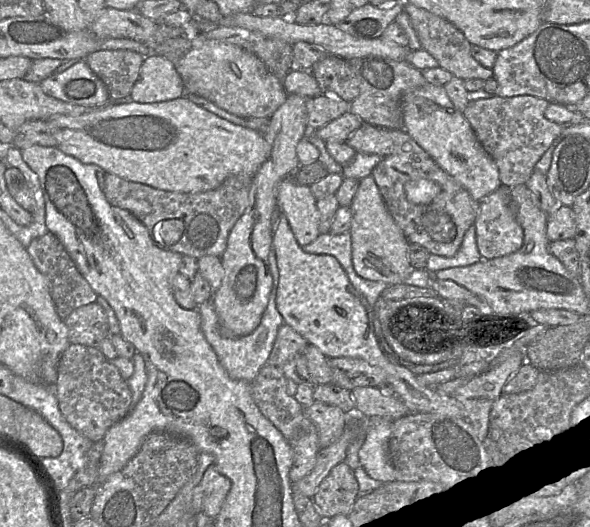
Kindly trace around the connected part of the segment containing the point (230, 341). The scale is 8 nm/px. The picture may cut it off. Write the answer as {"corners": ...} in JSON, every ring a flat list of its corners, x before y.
{"corners":[[273,243,270,248,268,260,273,277,273,286,261,322,251,334,238,338,226,338,222,336,219,330,218,315,214,307,213,297,197,307,197,310,201,315,201,330,206,340,215,351,219,362,226,370,229,377,234,380,243,380,252,383,256,379,262,367,268,364,269,356,274,346,278,331,280,327,284,325,284,319,279,313,276,305,279,270]]}

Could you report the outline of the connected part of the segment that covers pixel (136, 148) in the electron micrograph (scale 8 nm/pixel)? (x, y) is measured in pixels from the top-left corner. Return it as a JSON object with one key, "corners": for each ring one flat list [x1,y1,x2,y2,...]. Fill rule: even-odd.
{"corners":[[184,96,170,101,151,104,137,103,133,101,122,105,107,105,78,116,56,115,46,120,48,121,54,137,56,138,56,147,64,154,76,158,83,164,97,165,105,173,115,174,128,181,141,183,159,190,171,192,199,193,213,190,219,187,228,177,237,174,254,177,260,166,269,158,271,152,270,145,260,132,233,124,223,118,220,118,219,116,193,103]]}

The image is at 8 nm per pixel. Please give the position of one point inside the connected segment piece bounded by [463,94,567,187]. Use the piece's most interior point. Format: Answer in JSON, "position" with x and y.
{"position":[514,131]}

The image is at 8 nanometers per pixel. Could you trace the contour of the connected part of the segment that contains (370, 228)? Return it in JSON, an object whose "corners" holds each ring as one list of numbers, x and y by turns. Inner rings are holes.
{"corners":[[372,176,359,181,350,209,352,263,356,273,364,279,383,281,387,285,403,283,413,270,408,259,409,241,389,212]]}

